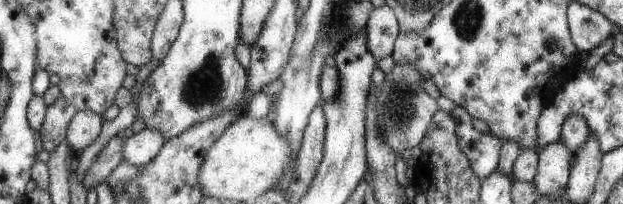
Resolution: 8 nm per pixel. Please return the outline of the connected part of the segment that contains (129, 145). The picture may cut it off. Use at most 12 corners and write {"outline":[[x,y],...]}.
{"outline":[[144,126],[124,140],[123,158],[146,165],[165,141]]}

